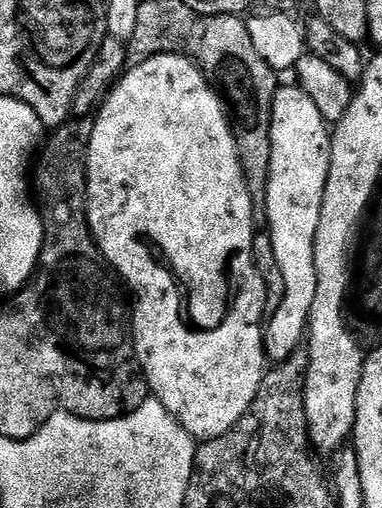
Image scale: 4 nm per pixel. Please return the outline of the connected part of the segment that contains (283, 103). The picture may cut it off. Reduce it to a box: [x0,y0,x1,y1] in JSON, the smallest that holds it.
[265,84,331,364]

